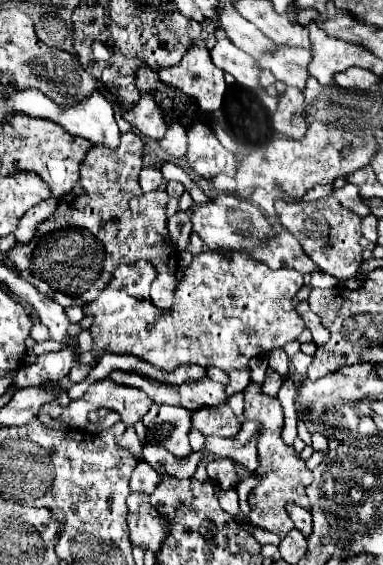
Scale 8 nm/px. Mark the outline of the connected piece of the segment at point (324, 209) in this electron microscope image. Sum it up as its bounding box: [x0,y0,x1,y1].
[275,197,363,281]

